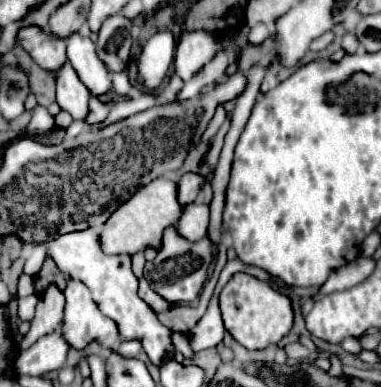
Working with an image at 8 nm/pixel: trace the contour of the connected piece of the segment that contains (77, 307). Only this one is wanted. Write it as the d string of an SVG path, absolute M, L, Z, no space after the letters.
M68 280L68 286L64 290L64 296L66 296L66 306L64 306L64 318L62 318L62 328L60 328L60 334L62 338L68 342L70 348L74 350L84 350L90 342L98 342L102 346L102 350L120 350L124 348L124 354L130 356L130 358L138 358L140 356L140 344L138 342L122 342L120 336L118 336L118 330L116 330L116 324L112 320L108 320L100 310L98 306L94 304L92 296L90 296L90 290L82 284L82 282L76 282L76 280Z

